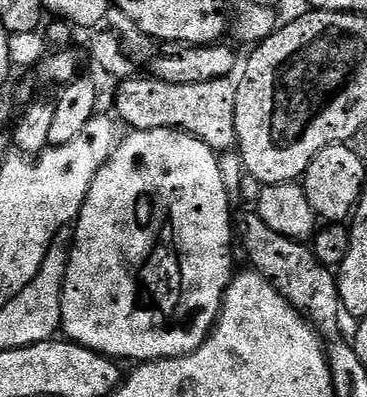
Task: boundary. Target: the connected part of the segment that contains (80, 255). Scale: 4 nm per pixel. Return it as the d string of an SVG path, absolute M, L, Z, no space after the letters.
M155 128L154 130L134 130L116 143L108 160L99 168L91 188L87 192L73 231L73 244L69 252L69 267L65 273L65 283L61 293L61 330L71 342L78 342L96 354L104 354L114 360L134 358L134 363L156 362L163 358L182 358L199 349L221 312L225 297L225 287L229 285L234 273L233 250L235 254L235 222L229 218L231 196L223 184L223 172L219 172L218 155L203 140L182 130Z

